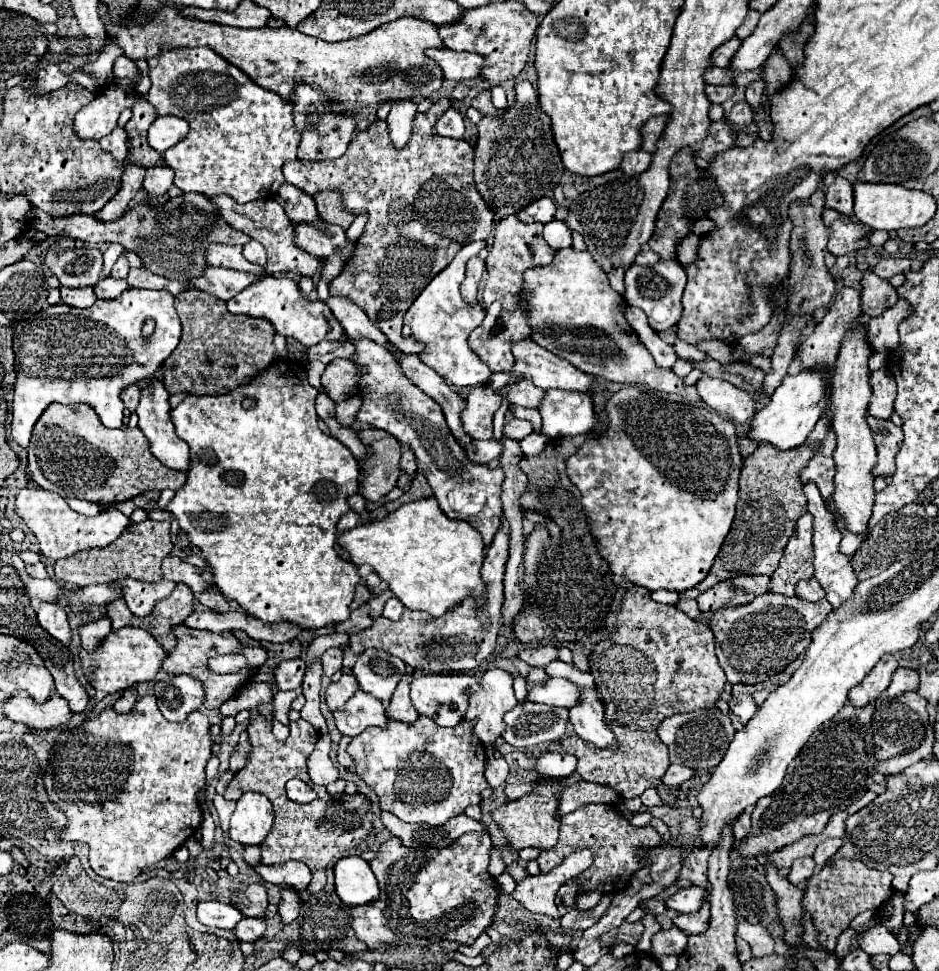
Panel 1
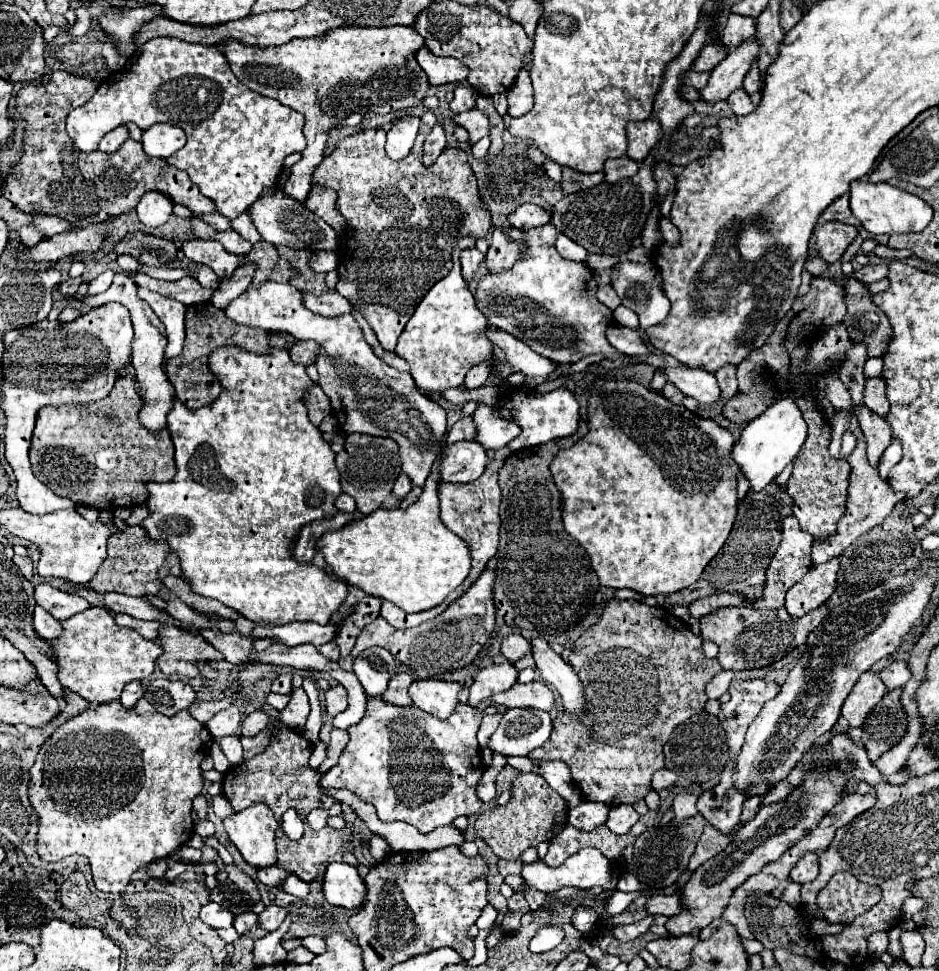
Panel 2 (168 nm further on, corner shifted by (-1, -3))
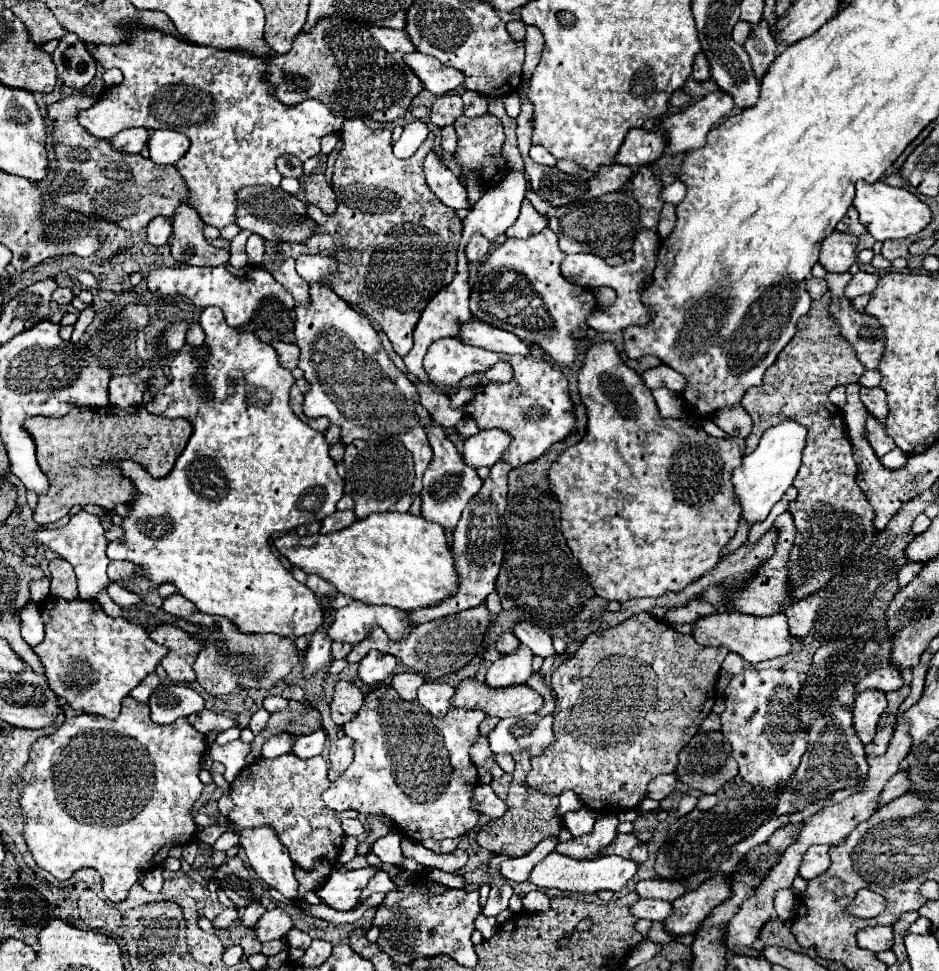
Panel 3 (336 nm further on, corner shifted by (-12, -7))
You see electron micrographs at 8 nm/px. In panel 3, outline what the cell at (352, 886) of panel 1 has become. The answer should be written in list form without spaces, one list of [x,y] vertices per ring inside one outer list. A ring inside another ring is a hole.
[[[370,868],[364,870],[332,870],[326,882],[316,890],[324,904],[334,910],[352,910],[358,906],[360,894],[366,888],[370,876]]]

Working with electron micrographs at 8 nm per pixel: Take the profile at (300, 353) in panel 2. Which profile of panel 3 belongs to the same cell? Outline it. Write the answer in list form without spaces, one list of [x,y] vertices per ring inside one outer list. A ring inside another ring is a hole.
[[[272,342],[272,346],[276,348],[276,352],[280,354],[282,366],[288,370],[298,368],[298,360],[300,360],[300,348],[296,344],[286,344],[286,342]]]

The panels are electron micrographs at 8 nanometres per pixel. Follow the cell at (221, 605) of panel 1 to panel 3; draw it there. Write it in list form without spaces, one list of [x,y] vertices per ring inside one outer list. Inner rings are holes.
[[[207,709],[190,716],[188,720],[202,734],[208,734],[208,732],[214,732],[214,730],[222,732],[222,730],[228,730],[228,728],[232,728],[236,724],[232,716],[222,716],[222,714],[216,714],[216,712]]]

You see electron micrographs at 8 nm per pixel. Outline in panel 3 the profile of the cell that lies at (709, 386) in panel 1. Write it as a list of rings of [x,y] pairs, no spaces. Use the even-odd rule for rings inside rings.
[[[664,364],[646,370],[646,374],[642,374],[642,380],[650,390],[662,388],[662,386],[670,388],[672,392],[678,392],[678,394],[682,394],[686,390],[686,376],[682,376],[680,372],[676,372],[670,366],[664,366]]]

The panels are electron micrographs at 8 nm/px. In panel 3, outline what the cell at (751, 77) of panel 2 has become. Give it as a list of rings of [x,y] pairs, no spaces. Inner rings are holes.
[[[762,20],[760,24],[756,24],[752,28],[752,32],[744,44],[744,50],[750,56],[756,78],[762,80],[762,76],[768,72],[768,66],[776,58],[776,50],[778,50],[778,44],[776,44],[766,20]]]

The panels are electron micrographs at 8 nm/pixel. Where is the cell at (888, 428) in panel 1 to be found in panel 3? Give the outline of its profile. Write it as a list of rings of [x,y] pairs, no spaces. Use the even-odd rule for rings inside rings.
[[[870,416],[866,422],[866,438],[872,444],[878,458],[882,458],[884,454],[888,454],[890,450],[896,448],[894,440],[890,440],[890,436],[886,434],[886,426],[882,422],[878,422],[874,416]]]

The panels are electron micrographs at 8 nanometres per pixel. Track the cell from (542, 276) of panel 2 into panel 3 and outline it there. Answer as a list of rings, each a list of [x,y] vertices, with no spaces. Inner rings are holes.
[[[544,228],[540,234],[534,234],[534,236],[530,236],[530,238],[508,238],[498,250],[494,250],[482,264],[480,264],[480,270],[478,270],[478,278],[476,278],[476,282],[474,282],[474,286],[472,286],[472,296],[470,296],[470,310],[474,312],[474,318],[476,320],[480,320],[480,322],[486,322],[486,324],[492,324],[492,326],[496,326],[496,328],[500,328],[500,330],[508,330],[508,332],[512,332],[512,334],[516,334],[520,340],[524,340],[526,344],[538,344],[556,364],[562,364],[562,366],[572,366],[574,362],[576,362],[576,358],[578,358],[578,354],[582,352],[582,342],[584,340],[588,340],[590,336],[588,334],[596,334],[596,332],[590,332],[590,326],[586,324],[586,320],[588,320],[588,316],[596,310],[596,306],[598,306],[598,302],[596,302],[596,296],[594,296],[594,290],[590,290],[590,288],[584,288],[584,286],[578,286],[578,284],[572,284],[572,282],[568,282],[564,276],[562,276],[562,272],[560,272],[560,264],[562,264],[562,258],[564,258],[566,254],[562,252],[559,248],[558,236],[556,236],[556,232],[552,232],[550,228]]]

